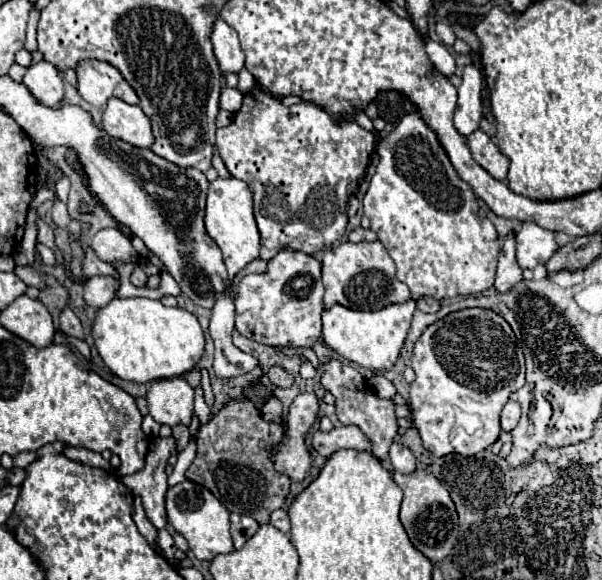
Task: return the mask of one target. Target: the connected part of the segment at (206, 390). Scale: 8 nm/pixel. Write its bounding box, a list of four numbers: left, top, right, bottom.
[200,369,214,406]

